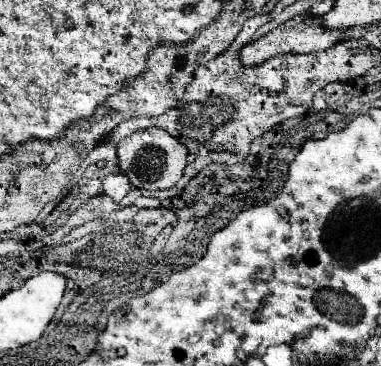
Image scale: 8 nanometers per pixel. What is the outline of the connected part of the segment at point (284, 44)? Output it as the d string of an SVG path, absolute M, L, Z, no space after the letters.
M295 16L291 20L287 20L285 24L277 26L273 32L265 34L263 38L243 46L243 50L239 52L239 60L241 60L241 66L245 68L251 68L251 66L257 66L257 64L263 64L275 56L281 56L281 54L311 54L311 52L319 52L319 50L327 50L331 44L335 44L341 34L345 30L323 30L323 26L319 24L321 16Z

